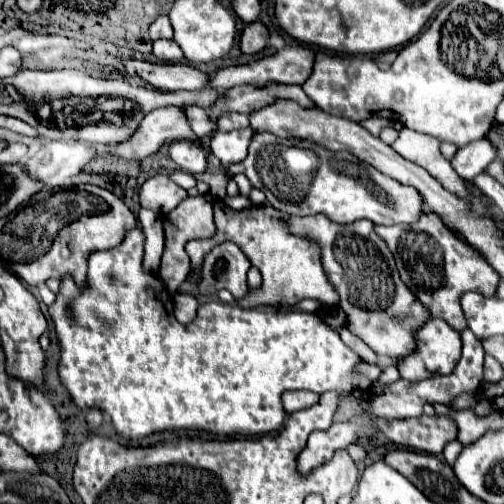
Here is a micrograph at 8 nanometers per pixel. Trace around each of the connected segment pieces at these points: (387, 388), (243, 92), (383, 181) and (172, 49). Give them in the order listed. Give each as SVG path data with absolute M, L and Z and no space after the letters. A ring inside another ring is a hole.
M464 329L464 331L462 331L462 357L460 357L454 373L450 373L450 375L436 375L436 377L430 377L430 379L424 379L424 381L414 381L414 383L404 381L404 379L398 379L398 381L392 383L392 385L382 385L382 387L380 387L380 411L374 413L374 409L372 409L372 415L376 415L376 417L386 417L386 419L408 419L408 417L418 417L418 415L422 415L424 403L444 403L444 405L448 405L456 395L466 393L466 391L474 391L474 389L480 385L480 381L482 381L482 361L484 361L482 343L472 335L470 329Z
M242 85L242 87L234 87L228 89L226 95L222 95L212 107L210 107L210 119L218 121L220 115L224 113L252 113L268 103L272 103L274 99L292 99L296 103L300 103L302 107L314 107L314 103L310 101L310 97L302 91L300 85L268 85L264 89L256 89L252 85Z
M254 133L248 157L242 163L234 163L226 169L228 177L236 173L244 173L250 183L266 195L266 203L284 211L286 215L328 215L334 223L346 225L358 219L370 219L380 225L396 225L396 223L414 223L422 213L422 197L414 187L402 185L396 179L380 173L372 165L356 159L348 151L328 151L318 145L280 139L272 133ZM284 147L308 147L318 155L318 167L312 175L296 177L286 171L286 163L282 159Z
M172 39L154 41L154 55L158 61L164 61L164 63L178 63L184 57L178 43Z

